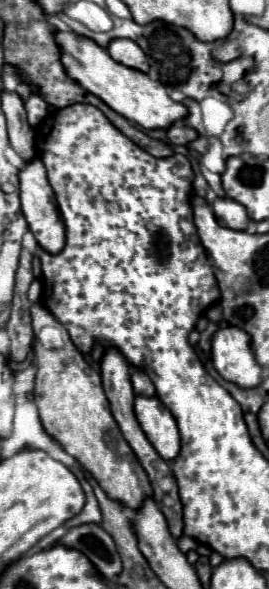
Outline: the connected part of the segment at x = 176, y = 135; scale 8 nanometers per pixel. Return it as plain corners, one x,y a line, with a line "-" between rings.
181,121
173,123
173,125
167,129
167,141
169,141
171,145
187,145
187,143
193,141
195,137
197,137
197,133
195,133
191,127
183,125

